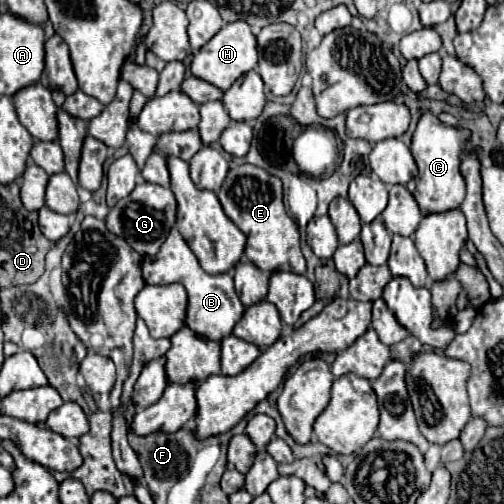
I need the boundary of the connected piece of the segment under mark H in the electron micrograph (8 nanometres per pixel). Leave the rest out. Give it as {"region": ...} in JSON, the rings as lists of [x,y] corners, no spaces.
{"region":[[[236,20],[232,24],[226,24],[208,44],[204,44],[198,52],[194,52],[190,70],[196,78],[206,80],[214,84],[220,90],[228,90],[236,78],[240,78],[244,72],[252,70],[258,64],[258,52],[256,52],[256,38],[244,20]]]}

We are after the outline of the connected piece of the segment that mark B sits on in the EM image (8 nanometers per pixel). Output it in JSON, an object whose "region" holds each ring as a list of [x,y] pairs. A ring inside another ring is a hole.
{"region":[[[172,228],[172,232],[168,234],[168,238],[164,240],[164,244],[160,246],[156,256],[144,256],[142,260],[142,276],[148,284],[172,284],[172,282],[180,282],[186,292],[188,292],[188,310],[186,310],[186,326],[190,330],[194,330],[198,336],[206,338],[206,340],[222,340],[226,336],[232,334],[236,322],[242,318],[244,314],[244,306],[236,296],[234,290],[234,282],[232,282],[232,274],[206,274],[200,264],[198,258],[194,256],[194,252],[190,250],[190,246],[184,242],[184,238],[180,236],[180,232],[176,228]]]}

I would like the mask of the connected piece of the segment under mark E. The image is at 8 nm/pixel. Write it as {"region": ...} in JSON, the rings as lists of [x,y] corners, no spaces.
{"region":[[[252,164],[234,166],[218,192],[218,200],[226,216],[246,234],[248,244],[244,254],[252,264],[270,272],[276,268],[276,262],[288,262],[294,274],[306,274],[306,260],[300,252],[300,232],[296,222],[286,214],[280,178]]]}

